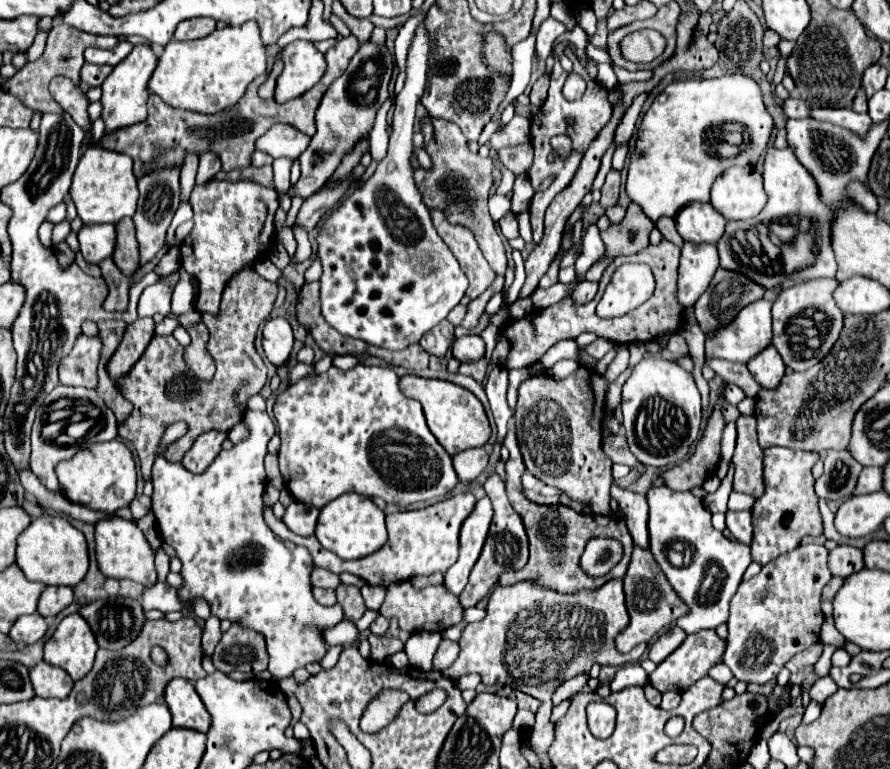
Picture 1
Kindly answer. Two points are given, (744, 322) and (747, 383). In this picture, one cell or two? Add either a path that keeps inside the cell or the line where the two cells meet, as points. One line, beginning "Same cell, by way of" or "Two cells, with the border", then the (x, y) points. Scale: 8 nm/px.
Two cells, with the border (706, 359), (722, 359), (735, 363), (747, 364)

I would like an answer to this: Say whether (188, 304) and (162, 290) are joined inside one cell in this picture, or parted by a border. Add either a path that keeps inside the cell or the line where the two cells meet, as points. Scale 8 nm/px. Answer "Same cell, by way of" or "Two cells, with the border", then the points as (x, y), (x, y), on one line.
Two cells, with the border (173, 314), (171, 312), (171, 299), (172, 292), (174, 292), (174, 288), (176, 288), (178, 280), (180, 280), (179, 270)

